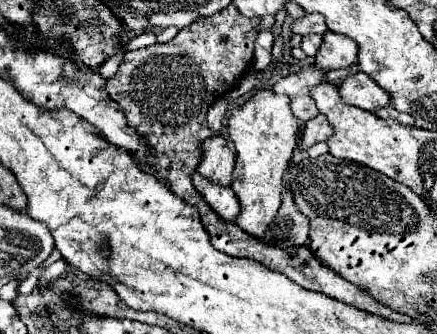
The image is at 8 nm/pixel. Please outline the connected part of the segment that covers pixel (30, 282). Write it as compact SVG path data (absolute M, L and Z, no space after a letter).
M38 267L33 270L33 275L29 275L19 286L17 293L27 295L32 293L32 290L37 285L40 277L43 275L44 269Z

